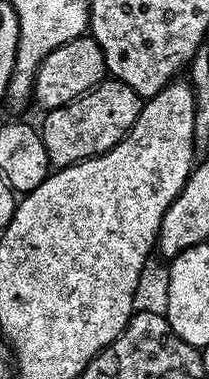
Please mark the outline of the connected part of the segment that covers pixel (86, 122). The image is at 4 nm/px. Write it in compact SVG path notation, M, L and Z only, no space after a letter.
M109 77L72 103L64 103L53 111L44 112L45 120L39 123L39 130L50 164L54 168L70 167L110 151L129 132L131 125L135 125L142 102L142 96L117 79Z

